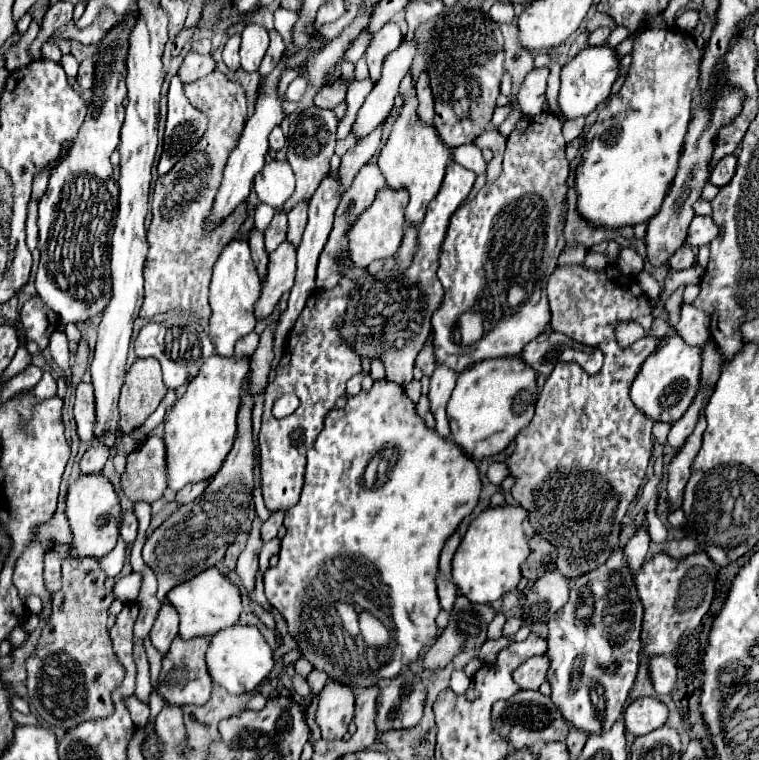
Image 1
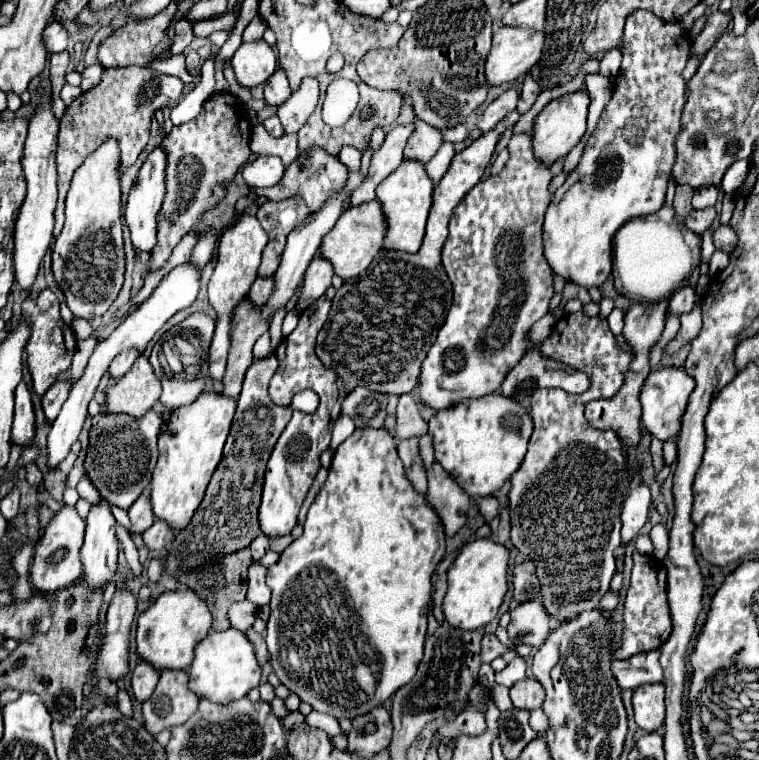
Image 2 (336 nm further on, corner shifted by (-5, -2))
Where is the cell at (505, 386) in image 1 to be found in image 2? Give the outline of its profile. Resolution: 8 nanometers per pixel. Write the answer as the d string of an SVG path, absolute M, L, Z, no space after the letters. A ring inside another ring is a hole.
M487 394L433 414L429 434L433 436L435 462L441 464L471 498L485 498L495 494L521 466L533 434L533 422L519 402L501 394Z

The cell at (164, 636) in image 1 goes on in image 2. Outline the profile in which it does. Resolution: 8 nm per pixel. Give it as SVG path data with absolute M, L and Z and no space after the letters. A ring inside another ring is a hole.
M139 662L137 668L133 670L133 678L131 678L131 690L133 690L135 700L139 700L139 702L149 700L157 680L159 680L159 672L151 664Z

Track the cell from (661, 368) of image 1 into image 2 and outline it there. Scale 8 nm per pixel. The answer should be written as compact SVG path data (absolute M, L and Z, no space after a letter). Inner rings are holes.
M659 368L653 370L641 392L639 392L639 402L641 402L641 422L645 430L649 430L651 436L655 436L661 442L667 442L675 438L681 430L681 416L685 414L687 408L687 398L693 390L695 382L689 380L689 376L681 368Z

